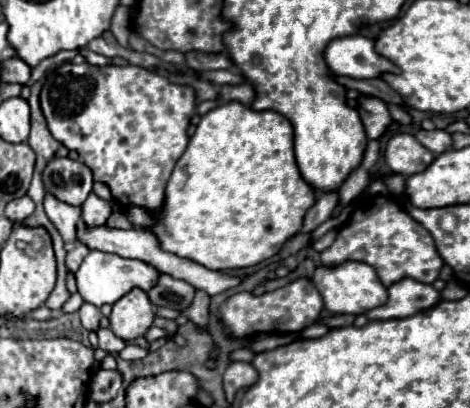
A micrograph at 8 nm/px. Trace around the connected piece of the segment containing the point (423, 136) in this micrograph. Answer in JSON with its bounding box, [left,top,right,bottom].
[415,129,451,153]

